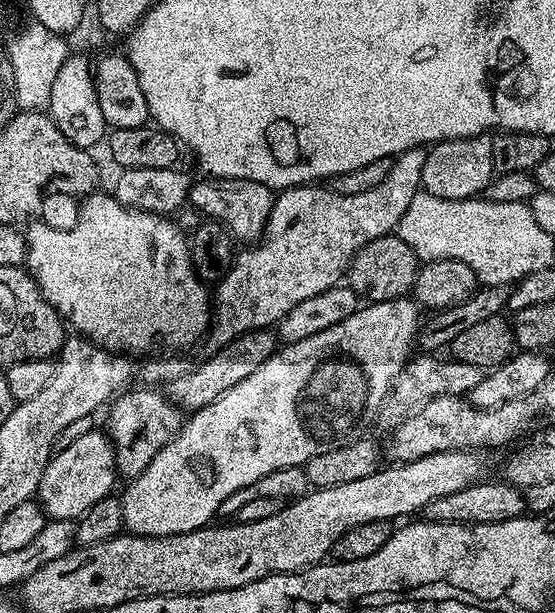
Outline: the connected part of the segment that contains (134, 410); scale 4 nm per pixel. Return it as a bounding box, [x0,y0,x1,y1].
[105,386,185,478]

